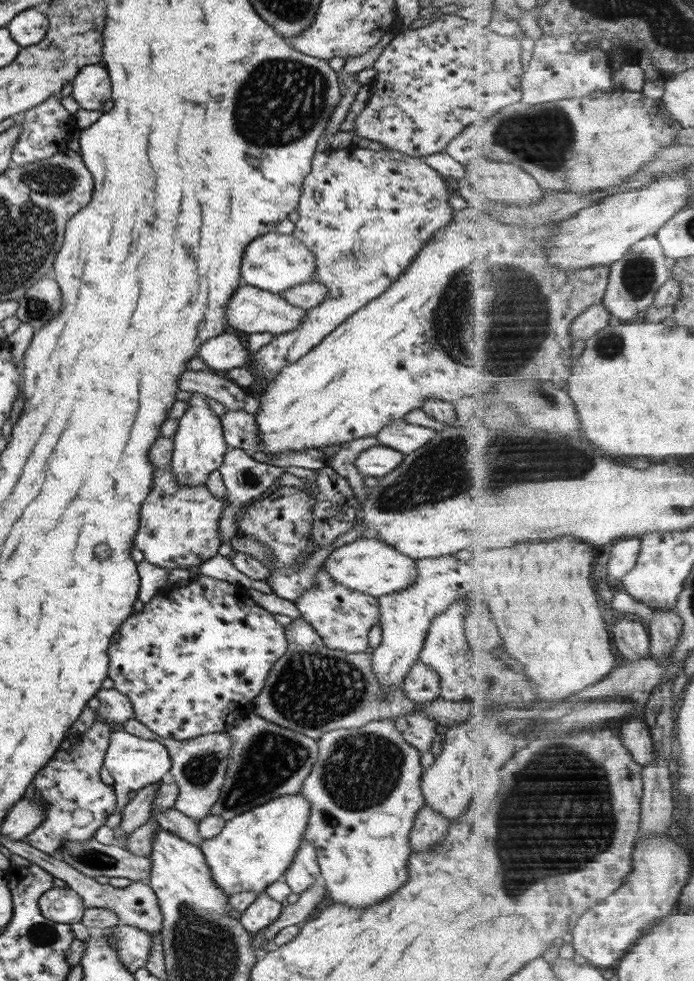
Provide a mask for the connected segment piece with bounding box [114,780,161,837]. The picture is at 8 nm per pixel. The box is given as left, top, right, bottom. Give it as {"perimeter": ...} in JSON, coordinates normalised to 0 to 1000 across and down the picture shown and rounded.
{"perimeter":[[[232,795],[219,797],[202,803],[195,811],[183,817],[173,828],[173,839],[164,844],[166,853],[176,852],[176,850],[184,852],[218,834],[219,815],[231,797]]]}

